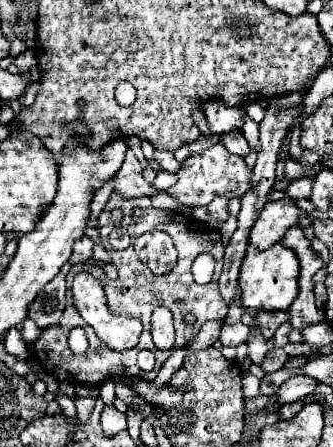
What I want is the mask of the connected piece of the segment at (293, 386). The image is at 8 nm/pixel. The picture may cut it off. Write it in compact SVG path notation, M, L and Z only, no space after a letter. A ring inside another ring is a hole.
M297 375L297 377L291 377L287 381L283 381L275 393L275 399L285 405L285 403L293 403L297 399L303 399L307 397L309 393L313 393L317 387L317 381L307 377L307 375Z

